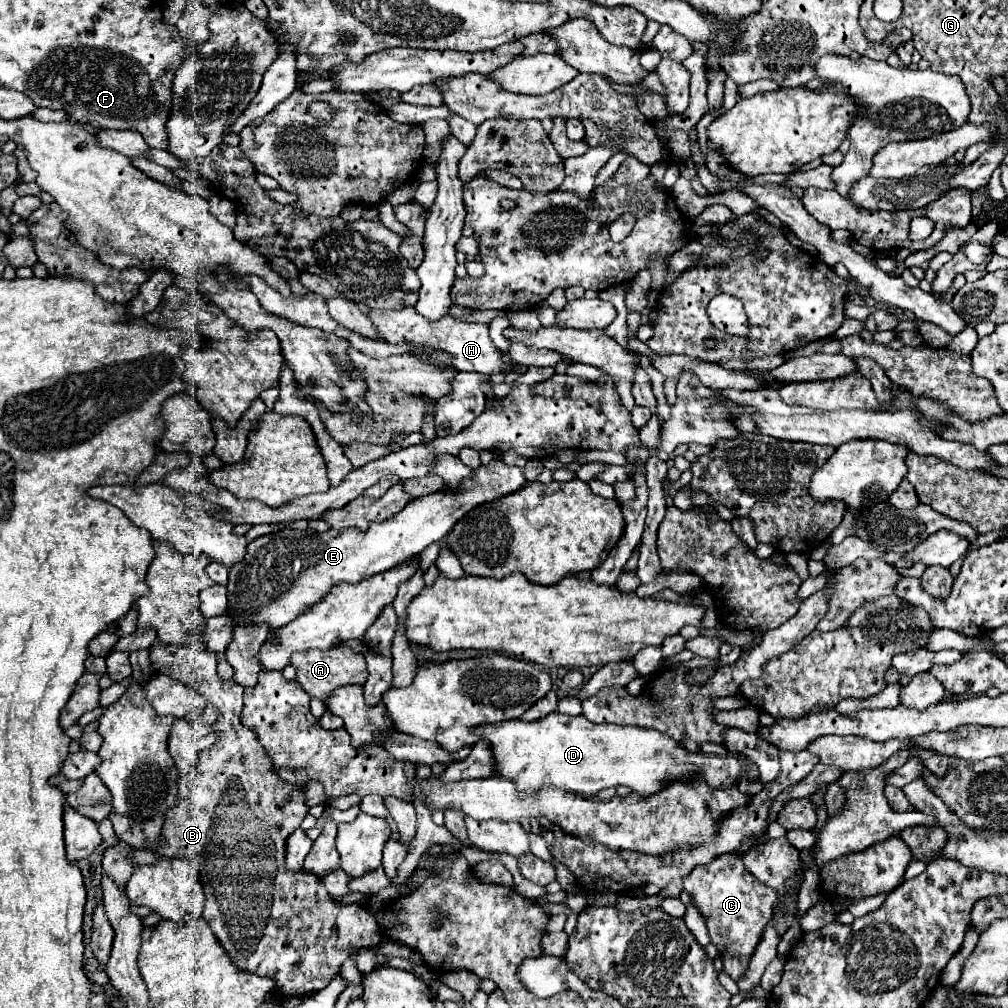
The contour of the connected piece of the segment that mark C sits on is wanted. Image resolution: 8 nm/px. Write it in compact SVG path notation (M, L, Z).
M723 854L715 858L715 862L695 868L691 876L683 878L683 886L703 914L711 942L719 948L723 972L727 972L737 982L745 976L749 960L761 942L767 922L771 920L771 910L777 900L775 890L755 882L755 878L747 874L741 856L735 854Z

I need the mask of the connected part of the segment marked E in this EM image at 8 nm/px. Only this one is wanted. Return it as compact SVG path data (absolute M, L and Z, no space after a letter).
M493 460L489 466L479 466L475 470L475 482L467 482L467 490L463 490L463 494L443 494L443 490L441 490L441 492L431 494L427 498L419 498L419 500L407 504L393 518L389 518L385 522L373 522L365 534L359 534L359 530L327 530L323 534L307 534L305 530L285 528L277 534L261 536L247 546L245 560L239 562L239 566L233 566L229 570L229 582L227 582L229 610L227 612L235 618L235 624L267 622L271 628L287 626L299 614L303 614L307 608L315 606L327 594L327 590L331 590L331 586L335 586L339 582L351 582L351 584L361 582L367 576L385 572L385 570L397 566L399 562L417 556L433 542L443 540L453 530L455 522L467 514L467 510L473 510L475 506L479 506L483 502L491 502L495 498L507 496L507 494L523 488L525 482L527 480L525 480L521 468L507 466L505 462Z

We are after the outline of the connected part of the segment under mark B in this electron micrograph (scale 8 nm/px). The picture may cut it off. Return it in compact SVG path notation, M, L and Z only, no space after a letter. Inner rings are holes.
M153 644L149 648L149 658L153 662L153 668L157 674L165 674L173 680L179 680L179 682L187 682L197 694L205 696L217 710L217 720L213 724L213 730L215 734L219 736L219 740L207 748L207 750L201 750L195 758L195 766L189 774L185 776L179 776L177 784L179 784L179 796L177 796L177 804L173 808L169 808L165 812L165 824L163 824L163 830L161 830L161 836L159 840L155 842L155 846L151 846L149 850L155 852L157 856L169 856L169 858L187 858L191 862L195 862L195 868L199 870L199 878L201 878L201 884L203 884L203 892L207 896L207 902L205 902L205 912L203 912L203 918L209 922L213 934L217 936L217 940L221 942L221 946L225 948L225 952L231 956L231 962L235 964L235 968L239 970L245 970L245 972L251 972L251 974L257 974L257 976L267 976L271 980L275 980L275 992L271 992L273 996L281 998L281 996L309 996L313 992L319 992L321 988L325 988L337 974L339 974L339 968L341 964L349 958L351 950L359 950L359 948L371 948L371 946L379 946L383 934L377 926L377 920L375 916L363 908L361 904L349 904L349 906L337 906L331 898L329 898L329 892L325 890L321 878L317 878L315 874L311 874L305 870L293 871L287 870L285 866L285 840L287 836L297 830L303 822L303 818L307 816L309 812L309 806L307 806L307 798L305 798L305 792L299 790L299 788L293 788L291 784L283 782L277 774L275 774L275 768L273 768L273 760L267 756L265 748L259 744L257 740L257 734L251 732L247 726L241 724L239 716L241 716L241 710L243 710L243 688L239 684L235 684L233 680L221 680L217 676L217 658L215 654L207 654L207 652L199 652L197 654L197 670L191 668L189 664L189 658L187 658L187 648L175 648L175 646L165 646L165 644Z

